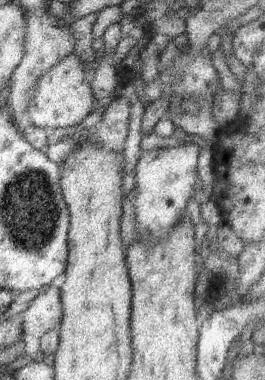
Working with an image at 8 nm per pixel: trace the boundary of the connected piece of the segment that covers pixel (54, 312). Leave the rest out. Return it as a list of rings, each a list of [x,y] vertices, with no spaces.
[[[50,284],[44,292],[31,300],[29,307],[22,313],[23,334],[41,338],[48,331],[58,331],[61,328],[62,315],[59,286]]]

